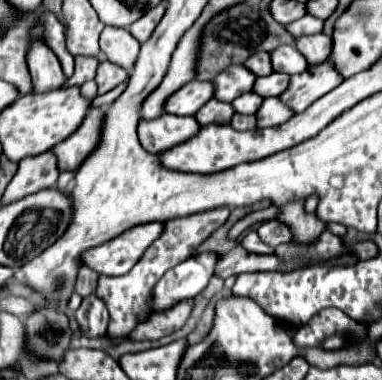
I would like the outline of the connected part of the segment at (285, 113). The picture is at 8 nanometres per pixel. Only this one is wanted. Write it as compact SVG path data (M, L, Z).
M268 97L268 99L264 99L256 117L258 117L258 127L276 127L276 125L292 119L294 111L286 103L280 103L280 99Z

